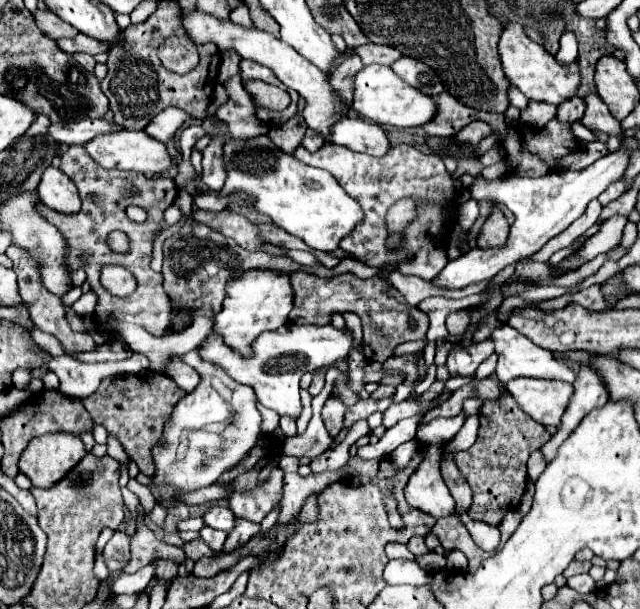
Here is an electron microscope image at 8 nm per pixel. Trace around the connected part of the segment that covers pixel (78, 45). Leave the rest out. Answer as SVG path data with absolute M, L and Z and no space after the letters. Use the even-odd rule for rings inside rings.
M78 33L74 39L58 39L56 45L66 51L68 55L72 53L88 53L88 55L98 55L98 53L106 53L108 47L84 33Z

